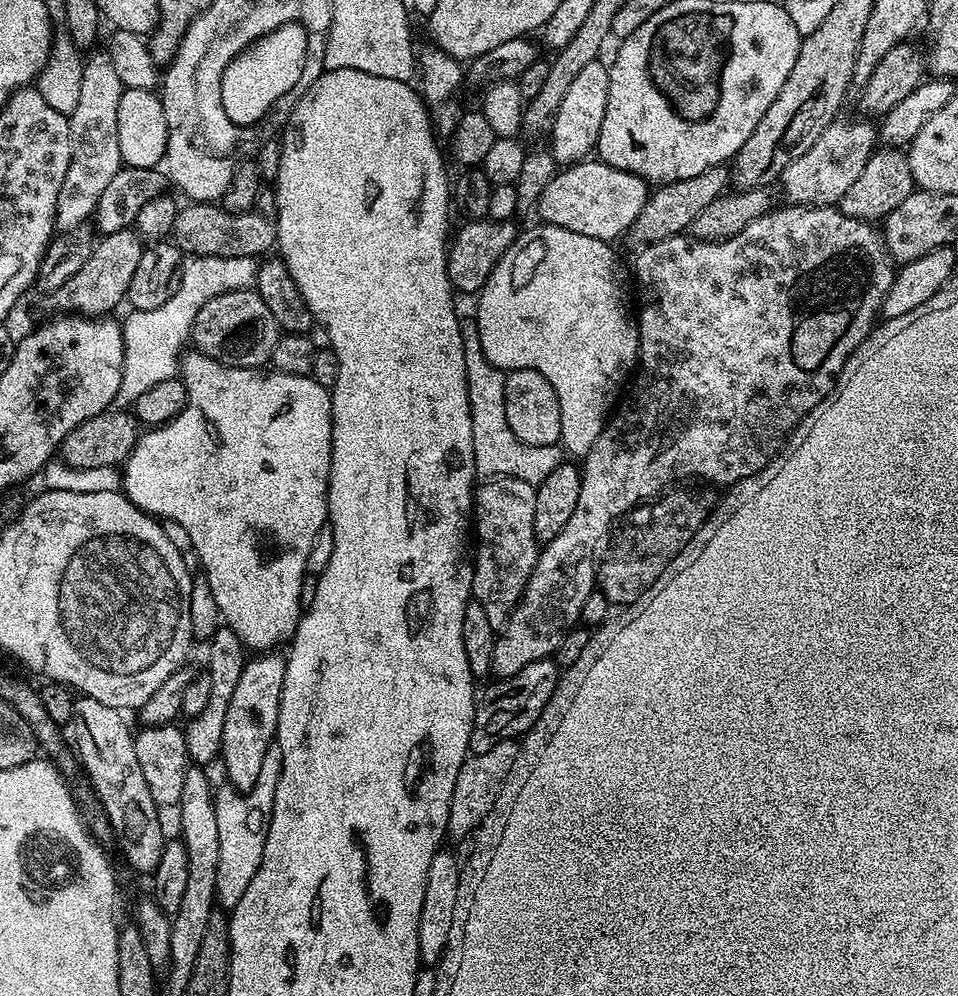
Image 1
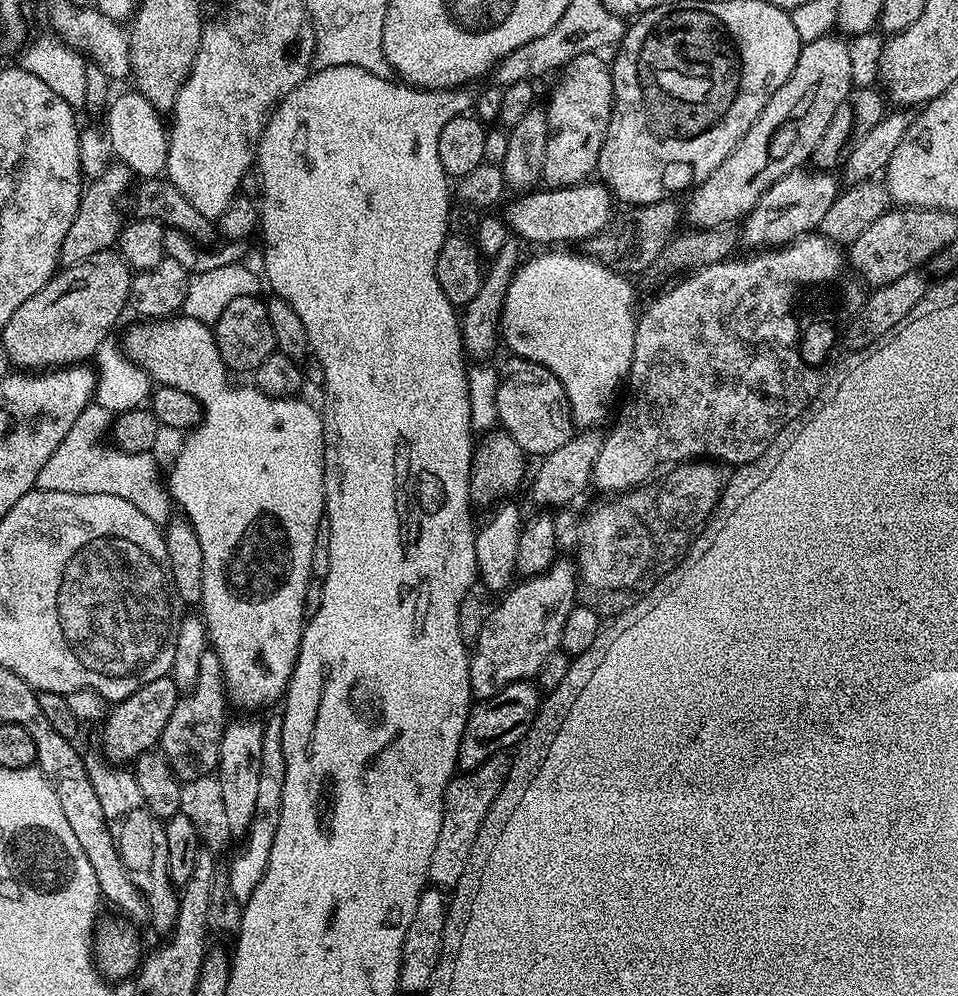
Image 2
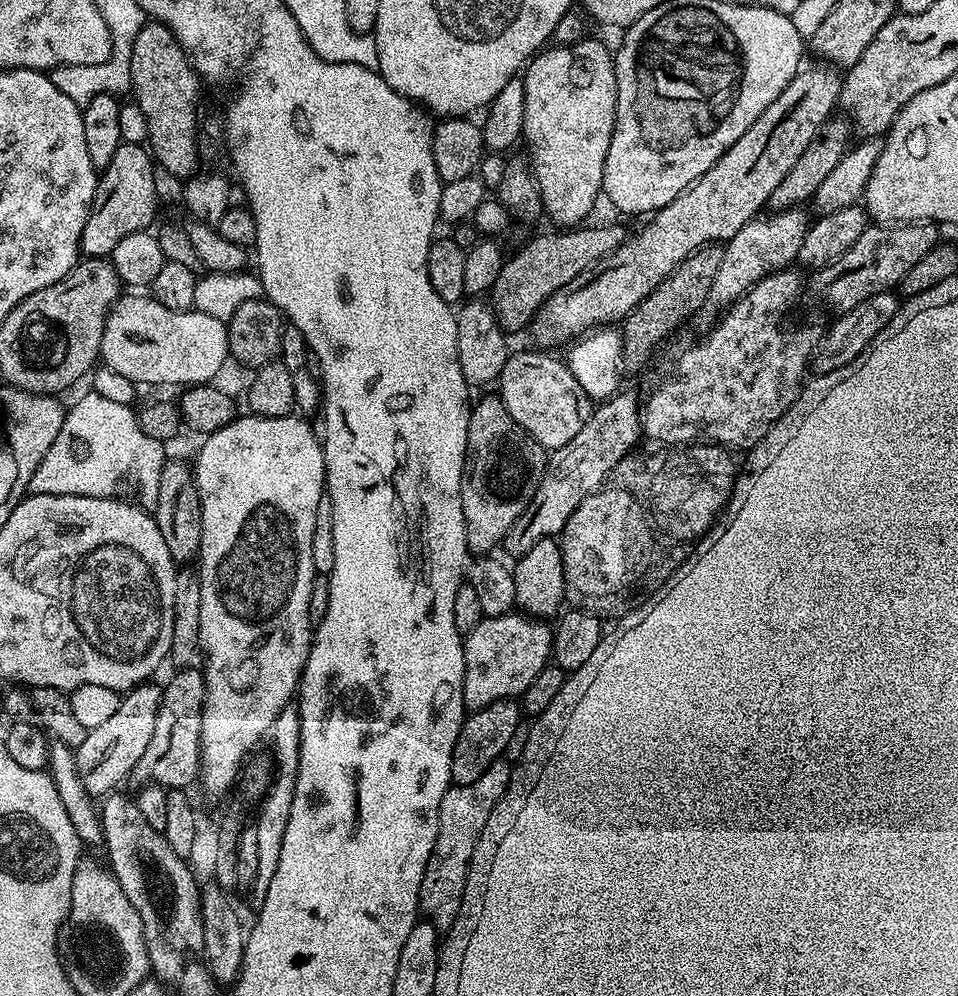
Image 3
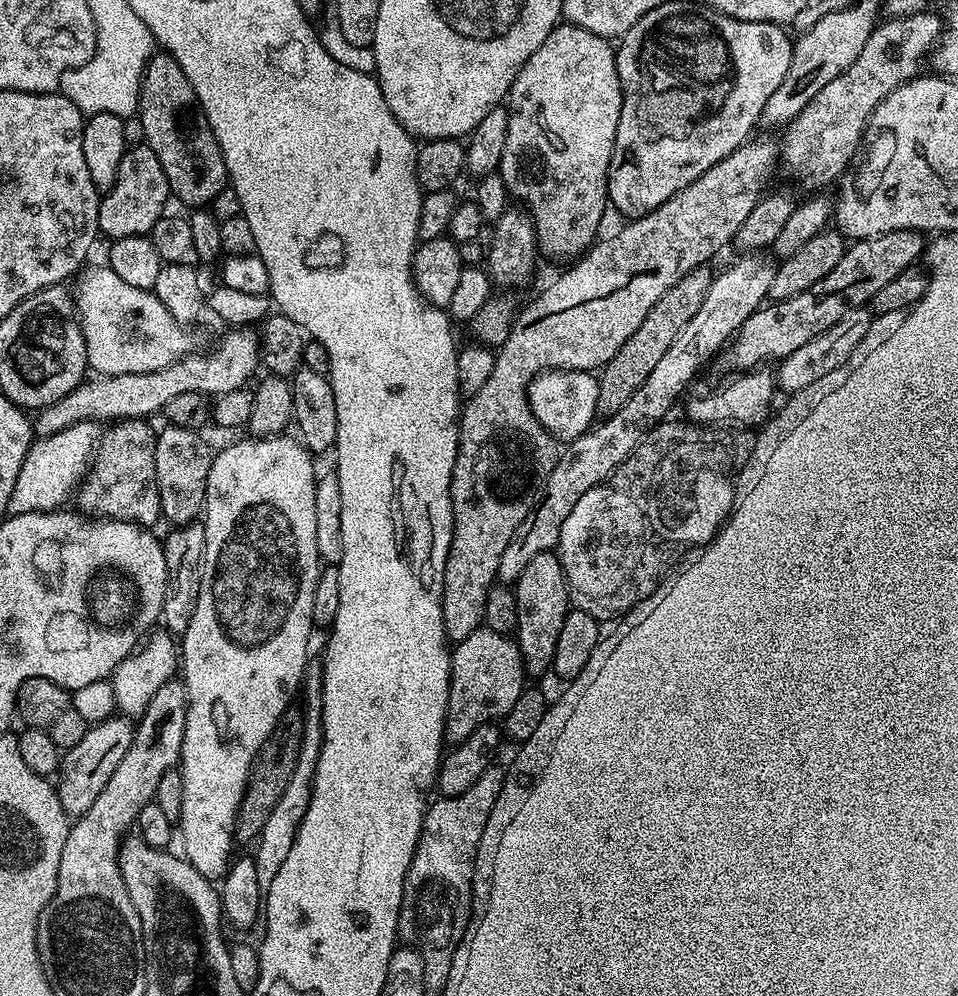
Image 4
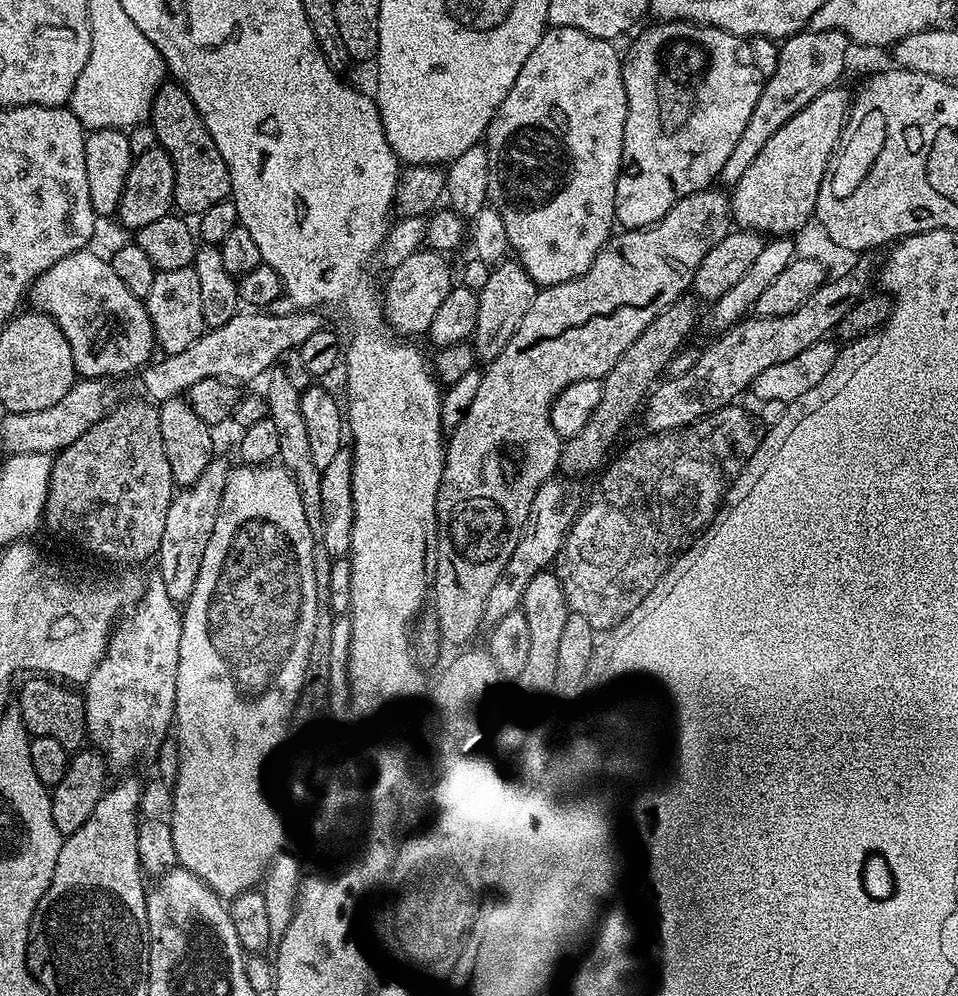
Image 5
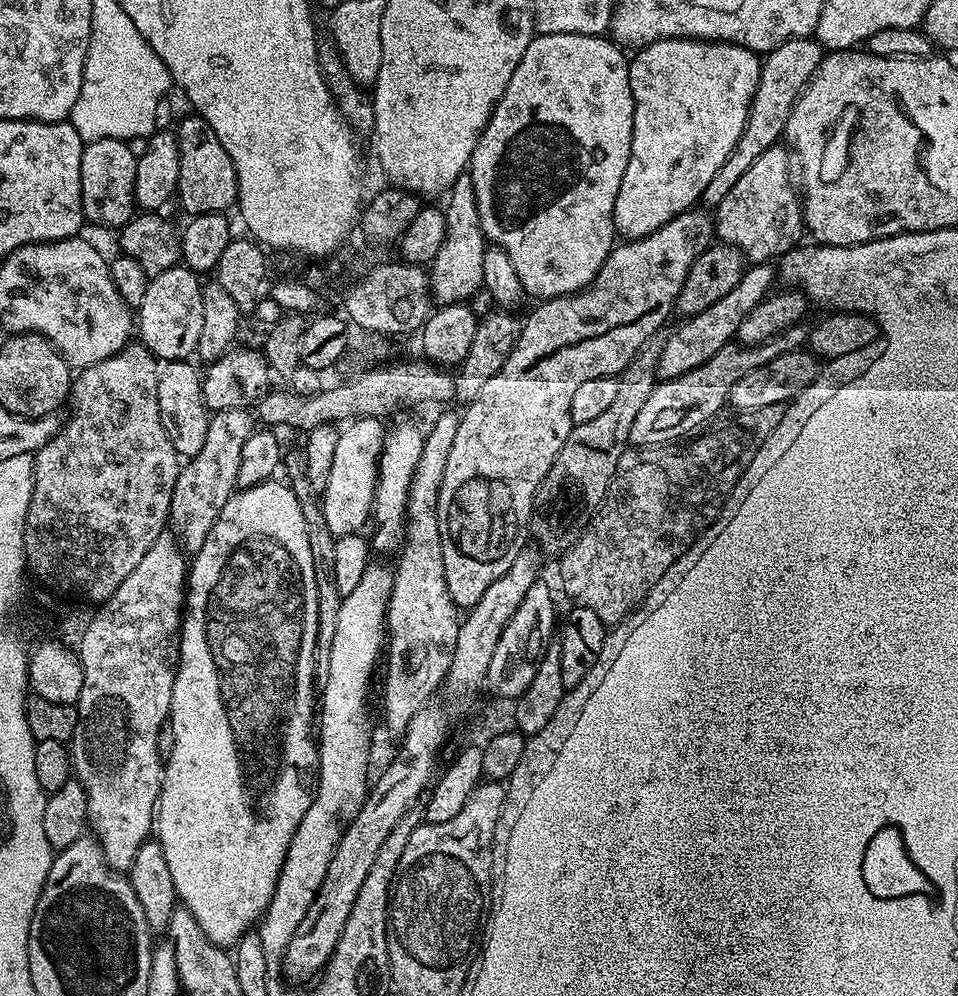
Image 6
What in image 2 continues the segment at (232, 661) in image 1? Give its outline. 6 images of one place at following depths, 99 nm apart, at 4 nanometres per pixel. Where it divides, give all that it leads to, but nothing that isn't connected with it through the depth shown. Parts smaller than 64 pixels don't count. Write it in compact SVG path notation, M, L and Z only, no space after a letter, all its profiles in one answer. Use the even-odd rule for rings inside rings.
M215 650L202 654L202 667L198 670L198 684L194 691L181 695L180 700L174 706L174 714L170 714L170 722L166 722L166 730L160 736L159 751L170 762L170 766L181 781L190 781L202 778L203 775L215 773L220 767L220 747L222 746L222 734L226 717L224 711L230 708L228 688L224 685L224 666Z

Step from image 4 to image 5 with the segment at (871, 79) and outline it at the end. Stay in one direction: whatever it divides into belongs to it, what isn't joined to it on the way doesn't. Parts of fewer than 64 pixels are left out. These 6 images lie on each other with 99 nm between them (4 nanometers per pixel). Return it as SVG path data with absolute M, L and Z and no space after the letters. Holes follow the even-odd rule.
M841 86L827 88L818 98L811 100L786 126L782 126L772 137L767 140L766 146L762 146L758 158L747 168L746 174L738 178L730 192L733 221L741 229L749 232L767 234L772 238L788 238L799 228L804 228L816 215L816 203L818 202L818 190L824 181L824 173L830 167L830 157L837 151L844 134L844 125L850 115L850 92Z

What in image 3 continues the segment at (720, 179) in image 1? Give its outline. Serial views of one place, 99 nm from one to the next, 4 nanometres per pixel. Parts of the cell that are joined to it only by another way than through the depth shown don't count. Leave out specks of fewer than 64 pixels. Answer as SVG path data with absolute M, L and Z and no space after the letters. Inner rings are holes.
M620 224L588 227L572 226L567 230L544 232L534 237L525 248L518 249L513 256L511 253L505 259L502 274L498 274L498 282L494 282L490 293L490 303L505 333L513 334L523 328L525 331L531 325L532 317L558 289L566 287L572 280L577 280L601 264L626 239L626 231Z

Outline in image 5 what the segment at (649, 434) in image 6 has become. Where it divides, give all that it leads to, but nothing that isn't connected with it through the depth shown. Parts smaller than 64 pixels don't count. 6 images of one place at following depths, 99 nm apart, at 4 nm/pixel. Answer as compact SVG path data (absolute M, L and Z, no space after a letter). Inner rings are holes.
M860 264L853 272L848 272L837 280L829 279L821 288L814 290L812 297L802 302L802 306L798 306L794 314L752 314L739 320L731 328L719 333L715 337L717 340L704 353L701 351L697 355L693 368L669 375L653 387L642 408L644 424L648 427L645 429L652 434L672 432L675 428L684 428L687 424L739 401L736 399L751 389L754 378L758 378L762 370L802 354L802 350L814 346L814 342L835 333L847 312L865 297L869 291L867 288L868 268Z

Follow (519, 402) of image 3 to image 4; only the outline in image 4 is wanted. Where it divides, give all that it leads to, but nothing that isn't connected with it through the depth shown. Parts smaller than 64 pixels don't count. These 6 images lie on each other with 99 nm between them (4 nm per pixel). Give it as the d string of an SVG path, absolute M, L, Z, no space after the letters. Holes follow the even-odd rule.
M545 370L528 383L528 408L558 442L577 440L597 419L599 379L592 372Z

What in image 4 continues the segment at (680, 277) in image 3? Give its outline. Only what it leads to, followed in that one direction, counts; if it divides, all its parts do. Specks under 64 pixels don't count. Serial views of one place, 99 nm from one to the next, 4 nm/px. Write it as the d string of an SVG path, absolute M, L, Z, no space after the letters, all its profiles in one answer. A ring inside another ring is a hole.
M708 266L695 268L690 270L690 274L674 282L674 286L670 286L670 290L666 290L666 294L662 294L662 298L654 302L650 314L642 318L642 326L638 326L638 330L634 330L634 334L630 334L630 338L622 342L618 354L614 354L614 358L610 358L610 362L604 365L598 376L600 385L597 417L603 418L622 410L622 406L626 406L626 402L642 386L642 382L650 378L650 370L654 370L654 366L662 359L662 354L670 350L670 342L674 342L674 338L682 334L682 326L686 326L686 322L690 322L690 318L694 318L694 314L698 314L698 309L702 307L712 285L714 272L710 269Z

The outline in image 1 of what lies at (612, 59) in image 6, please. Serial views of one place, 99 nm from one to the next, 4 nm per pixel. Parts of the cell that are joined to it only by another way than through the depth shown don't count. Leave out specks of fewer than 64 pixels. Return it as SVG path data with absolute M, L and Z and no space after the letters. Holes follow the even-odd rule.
M600 60L586 65L574 78L570 90L566 90L566 98L562 98L562 106L558 106L556 121L550 133L550 149L557 165L578 164L595 149L596 139L602 130L602 118L606 114L606 98L608 97L608 69Z

